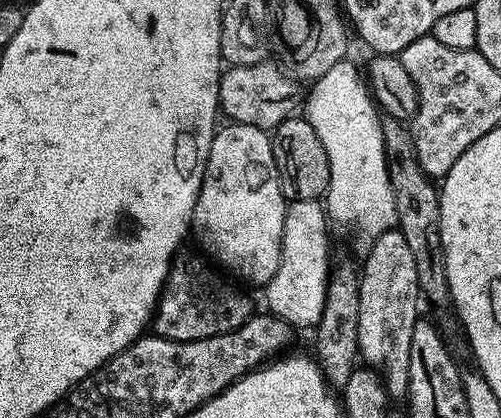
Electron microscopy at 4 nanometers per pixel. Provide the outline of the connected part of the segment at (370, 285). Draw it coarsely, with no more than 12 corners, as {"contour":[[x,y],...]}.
{"contour":[[392,228],[360,265],[359,358],[411,392],[416,258]]}

